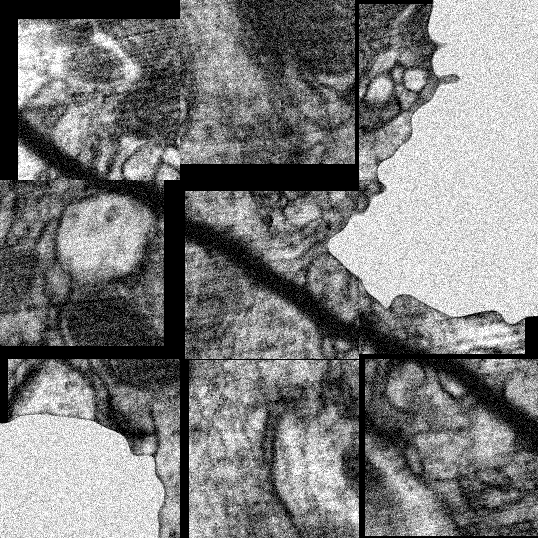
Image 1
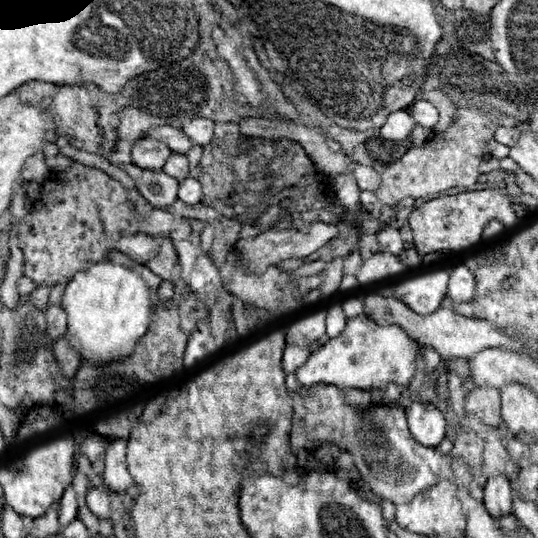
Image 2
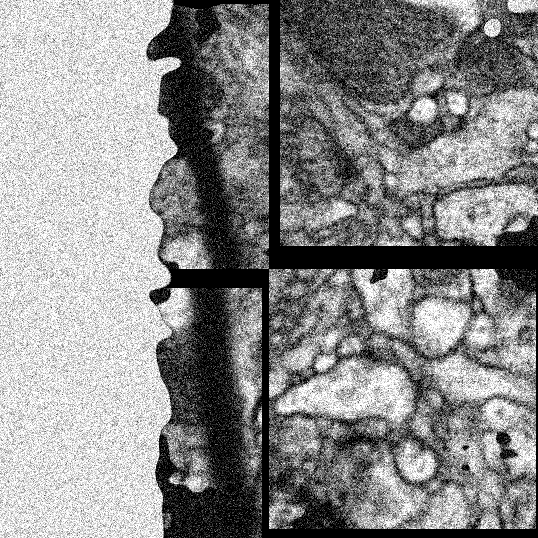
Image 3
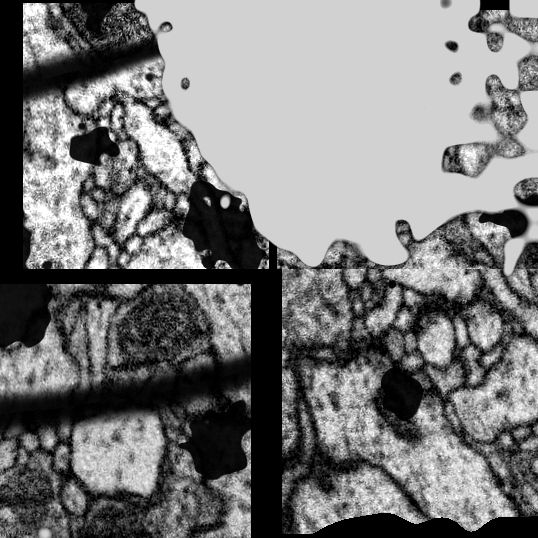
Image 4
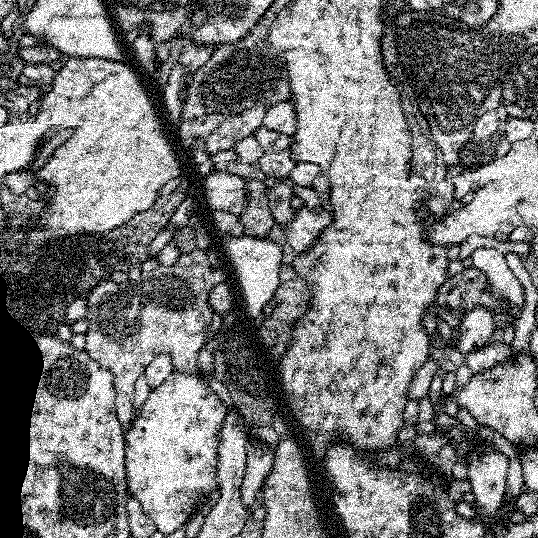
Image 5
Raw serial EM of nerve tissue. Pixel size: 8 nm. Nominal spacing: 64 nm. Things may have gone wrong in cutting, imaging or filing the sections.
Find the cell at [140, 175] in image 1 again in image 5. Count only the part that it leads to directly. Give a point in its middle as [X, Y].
[233, 131]

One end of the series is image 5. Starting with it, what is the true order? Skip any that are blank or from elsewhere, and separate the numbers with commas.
5, 4, 1, 3, 2

